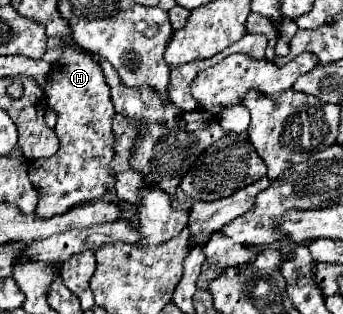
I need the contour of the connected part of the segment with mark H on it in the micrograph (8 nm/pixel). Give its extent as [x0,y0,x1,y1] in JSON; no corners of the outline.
[29,48,115,218]

